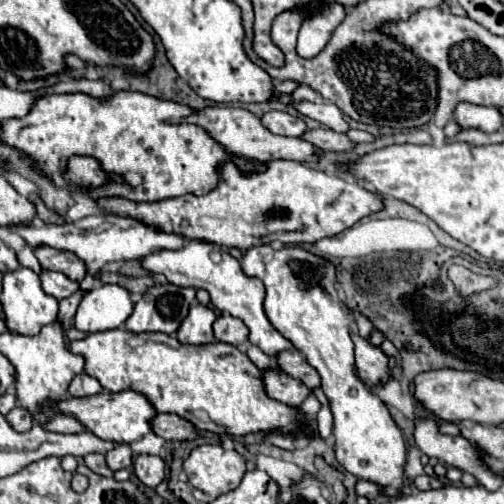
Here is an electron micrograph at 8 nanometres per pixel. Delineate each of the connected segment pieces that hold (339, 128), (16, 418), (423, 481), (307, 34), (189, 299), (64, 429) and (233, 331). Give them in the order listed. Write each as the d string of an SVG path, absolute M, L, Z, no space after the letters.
M303 102L303 104L295 104L295 108L303 114L309 116L325 126L329 126L335 132L347 132L349 124L345 122L343 114L339 112L339 108L331 102L323 102L323 104L315 104L315 102Z
M15 406L5 418L9 420L9 424L11 424L17 432L25 432L25 430L29 430L29 428L33 426L33 420L31 420L29 412L25 412L25 408L21 408L21 406Z
M427 474L417 476L417 478L413 480L413 484L415 484L415 488L419 488L419 490L429 490L429 488L441 488L441 486L443 486L441 480L437 480L435 476L427 476Z
M325 2L317 10L311 10L303 20L297 38L297 52L303 58L317 56L329 42L333 30L343 20L343 6L337 2Z
M155 284L135 304L133 314L125 320L129 332L163 332L175 334L195 302L195 288L175 284Z
M57 414L53 416L53 420L49 420L49 424L45 424L45 430L61 432L61 434L77 434L83 432L85 426L71 414Z
M221 314L217 318L213 330L215 330L215 338L219 342L233 344L233 346L239 346L241 342L245 342L247 334L249 334L249 330L245 328L245 324L241 324L241 320L233 318L231 314Z

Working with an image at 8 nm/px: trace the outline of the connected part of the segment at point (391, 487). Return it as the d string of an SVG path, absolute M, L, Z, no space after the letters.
M263 244L263 246L253 246L243 252L241 268L243 268L245 276L255 276L265 284L263 306L265 306L265 314L267 314L269 322L285 338L289 338L295 344L295 348L307 356L309 364L313 364L313 368L317 368L317 372L319 372L319 376L323 380L323 392L329 398L331 412L335 418L333 436L335 436L335 452L337 452L339 464L347 472L353 472L357 478L387 486L385 494L389 494L389 496L393 496L397 492L409 494L411 486L403 482L403 468L405 468L405 460L407 460L407 448L405 448L403 434L395 426L395 422L393 422L389 410L385 408L385 404L381 402L381 398L371 394L369 388L365 384L361 384L361 380L357 380L357 374L353 368L353 342L349 336L351 334L349 324L353 322L353 314L343 304L339 304L339 298L337 298L337 292L333 286L335 284L335 266L299 246L285 246L281 250L273 250L269 244Z

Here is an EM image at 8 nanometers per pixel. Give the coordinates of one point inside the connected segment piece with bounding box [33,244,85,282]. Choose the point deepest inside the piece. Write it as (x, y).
(67, 263)

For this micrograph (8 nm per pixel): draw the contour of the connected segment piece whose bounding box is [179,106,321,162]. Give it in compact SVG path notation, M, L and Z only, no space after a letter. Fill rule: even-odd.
M207 106L201 110L195 110L193 114L181 118L179 122L189 122L189 124L197 124L201 126L217 144L223 146L225 152L233 152L233 154L241 154L247 158L255 158L261 162L269 162L269 160L295 160L295 162L315 162L319 158L319 148L313 146L311 142L303 140L303 138L287 138L287 136L277 136L273 132L269 132L261 118L255 116L249 110L243 108L229 108L229 106Z

